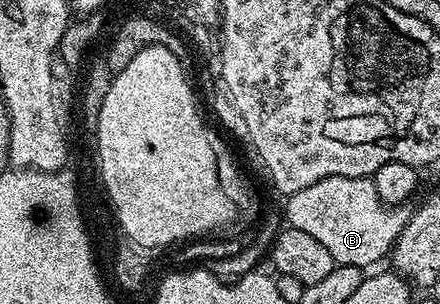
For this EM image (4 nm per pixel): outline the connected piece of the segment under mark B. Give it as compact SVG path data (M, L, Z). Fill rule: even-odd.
M370 177L320 179L312 187L289 194L285 201L284 221L289 228L305 231L324 243L335 265L355 265L363 270L393 250L394 241L411 215L405 204L385 205Z

